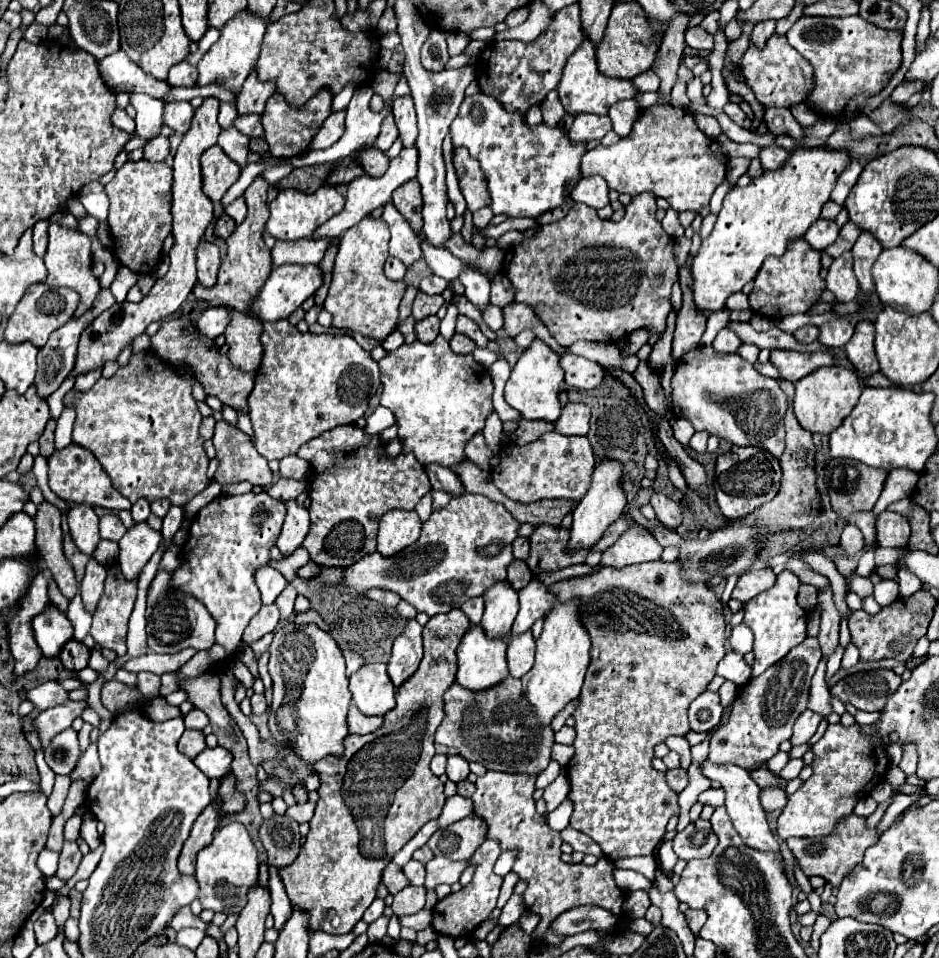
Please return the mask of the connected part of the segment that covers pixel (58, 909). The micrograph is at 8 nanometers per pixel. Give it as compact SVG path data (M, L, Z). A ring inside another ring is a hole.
M58 897L56 899L58 903L56 903L56 907L54 907L54 919L56 919L56 923L58 923L58 929L62 929L64 927L64 921L68 919L68 911L70 911L70 901L66 899L66 897Z

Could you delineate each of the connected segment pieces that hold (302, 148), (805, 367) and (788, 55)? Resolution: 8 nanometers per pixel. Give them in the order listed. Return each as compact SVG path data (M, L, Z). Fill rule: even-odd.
M322 89L314 99L310 99L304 107L294 109L288 107L288 103L284 101L282 95L274 93L268 103L266 103L266 111L262 115L262 125L264 125L264 139L270 145L270 153L276 159L292 159L296 155L302 155L308 151L308 143L312 141L312 135L316 135L316 131L322 127L324 119L330 115L330 107L332 107L332 95L330 91Z
M774 349L770 361L780 369L782 377L796 383L802 377L810 375L820 367L836 365L836 357L830 351L816 351L816 353L798 353L798 351L784 351Z
M772 35L764 47L750 45L744 57L738 61L738 69L746 81L746 85L754 91L756 99L764 109L770 107L792 107L796 103L802 103L808 99L814 77L812 77L812 65L786 41L782 35Z

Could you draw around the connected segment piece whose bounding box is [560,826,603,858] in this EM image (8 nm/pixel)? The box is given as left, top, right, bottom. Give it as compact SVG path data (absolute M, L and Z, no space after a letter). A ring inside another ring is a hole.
M570 826L560 832L560 835L562 840L570 844L574 851L582 852L584 854L591 854L597 858L603 856L603 852L598 844L594 843L594 841L592 841L592 839L584 833L576 831Z

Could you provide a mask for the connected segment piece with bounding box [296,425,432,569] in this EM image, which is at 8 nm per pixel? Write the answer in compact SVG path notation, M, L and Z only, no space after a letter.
M354 425L336 427L332 431L324 431L316 439L310 439L298 449L300 459L308 459L312 463L312 471L308 475L310 481L310 531L302 543L302 547L310 553L310 559L320 567L350 567L362 557L376 553L376 531L380 517L392 509L412 511L414 505L432 489L430 479L426 477L424 467L416 461L414 455L400 453L396 459L386 457L384 443L378 435L366 435L364 429Z

